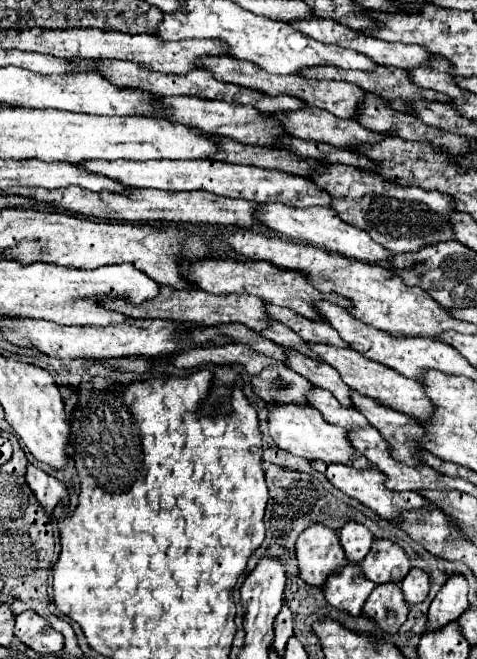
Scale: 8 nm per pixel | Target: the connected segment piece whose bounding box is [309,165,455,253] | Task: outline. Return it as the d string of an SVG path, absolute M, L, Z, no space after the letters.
M325 165L317 175L309 175L309 179L323 191L329 191L333 199L331 209L335 209L345 223L363 229L375 243L391 253L417 251L425 245L453 239L449 215L455 211L455 205L447 195L437 195L437 191L419 187L399 187L375 173L369 175L369 171L347 165Z

